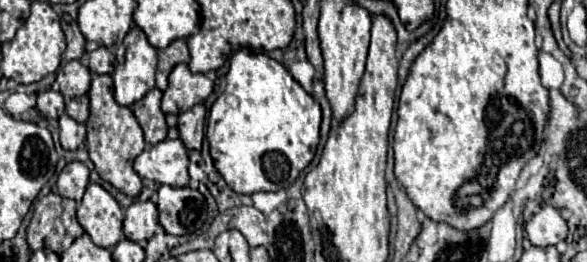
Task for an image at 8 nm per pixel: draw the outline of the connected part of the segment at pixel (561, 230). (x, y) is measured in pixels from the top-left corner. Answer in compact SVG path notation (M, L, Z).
M544 204L538 214L526 222L526 236L534 246L552 246L566 238L568 226L560 210Z

